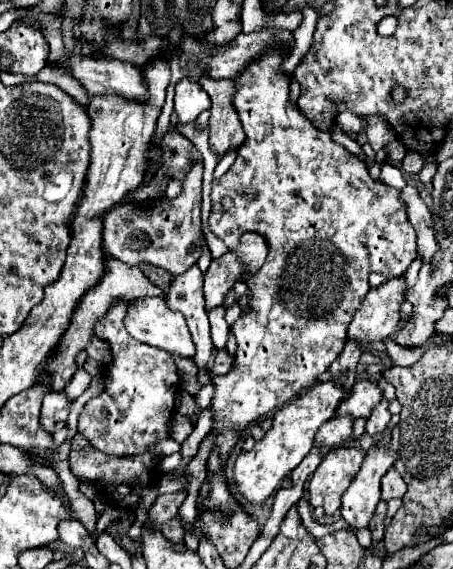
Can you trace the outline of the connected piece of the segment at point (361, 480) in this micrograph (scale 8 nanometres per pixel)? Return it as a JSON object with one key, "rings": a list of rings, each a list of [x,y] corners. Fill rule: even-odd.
{"rings":[[[369,448],[357,478],[343,494],[341,516],[349,524],[349,530],[355,534],[361,528],[369,528],[369,522],[375,514],[375,506],[381,500],[379,482],[383,474],[393,466],[395,454],[387,448]]]}

